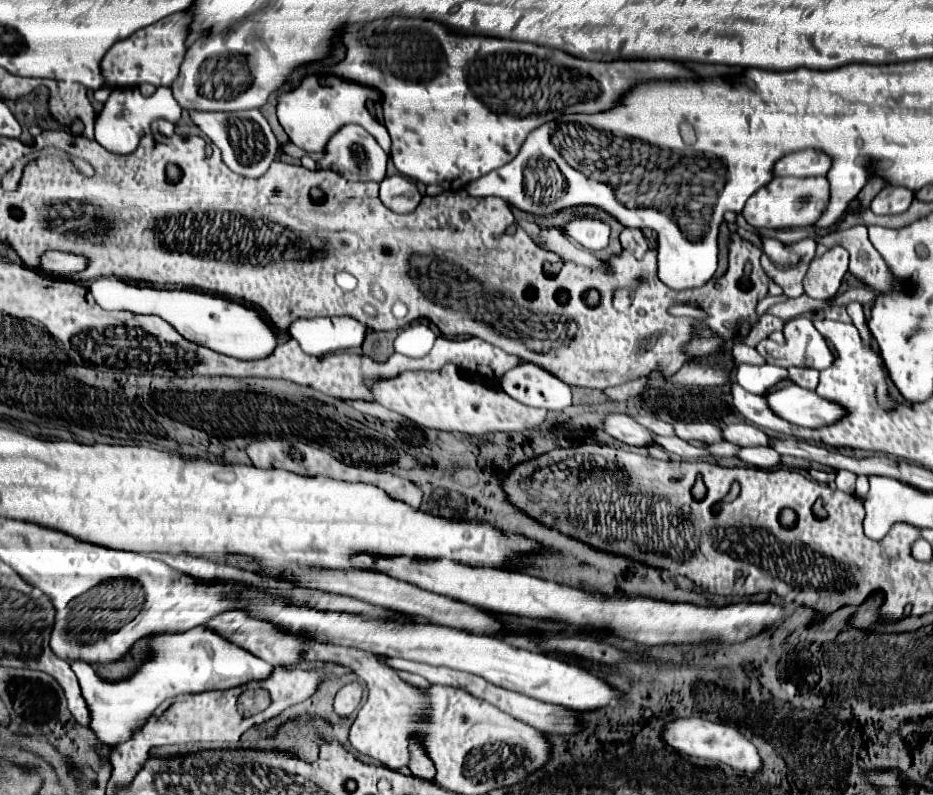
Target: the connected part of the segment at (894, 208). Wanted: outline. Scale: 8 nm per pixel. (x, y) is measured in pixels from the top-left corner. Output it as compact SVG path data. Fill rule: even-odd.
M887 185L883 187L877 197L871 201L871 211L875 215L891 215L891 213L903 213L909 209L913 201L913 191L907 187Z

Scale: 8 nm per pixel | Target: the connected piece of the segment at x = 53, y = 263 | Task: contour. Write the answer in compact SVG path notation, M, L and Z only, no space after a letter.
M45 251L39 259L41 271L51 271L53 275L71 275L81 273L89 265L89 259L85 255L75 255L67 251Z

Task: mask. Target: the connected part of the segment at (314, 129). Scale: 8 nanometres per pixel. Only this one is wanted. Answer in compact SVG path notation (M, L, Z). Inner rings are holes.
M317 75L303 77L301 83L291 91L279 91L277 93L277 117L281 121L281 127L289 135L291 143L295 143L303 151L323 151L329 137L337 133L343 125L354 123L361 125L364 129L375 136L381 148L390 153L391 141L381 123L373 121L367 109L367 101L377 101L375 89L363 83L345 81L339 77L329 77L329 85L323 85L323 79Z

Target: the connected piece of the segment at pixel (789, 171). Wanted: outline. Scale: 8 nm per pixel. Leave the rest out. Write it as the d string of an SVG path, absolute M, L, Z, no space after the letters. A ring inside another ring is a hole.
M805 149L799 153L789 153L773 165L775 177L817 177L825 175L831 167L831 159L823 151Z

